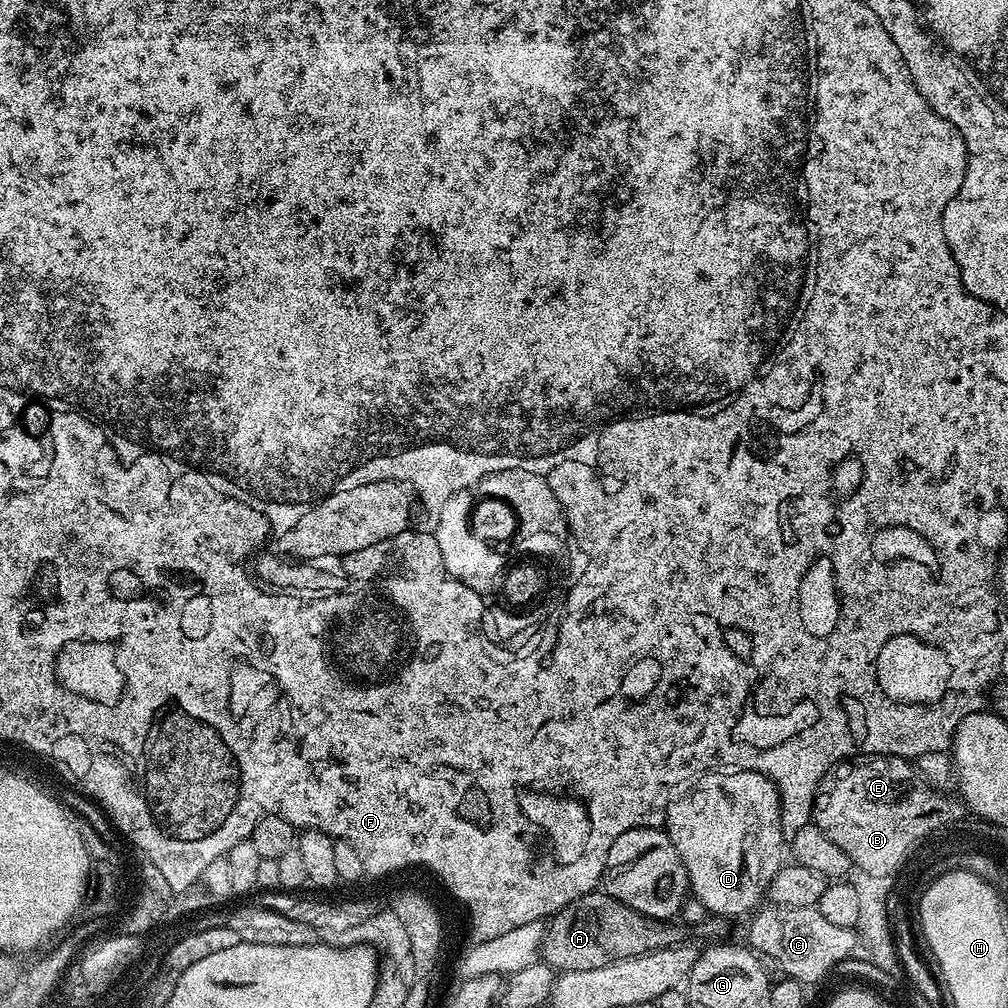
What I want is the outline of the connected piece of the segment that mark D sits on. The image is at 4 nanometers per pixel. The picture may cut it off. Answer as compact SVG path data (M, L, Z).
M713 770L701 775L698 783L700 785L689 796L680 800L680 824L669 823L666 831L686 866L691 895L700 900L713 916L738 918L743 912L751 913L761 903L759 900L765 899L771 880L786 860L786 833L780 821L780 791L769 776L743 770Z

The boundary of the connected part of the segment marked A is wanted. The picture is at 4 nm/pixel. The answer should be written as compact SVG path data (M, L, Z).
M597 890L576 899L551 917L545 927L541 957L546 964L561 973L594 970L689 940L686 924L652 919L614 899L607 891Z

